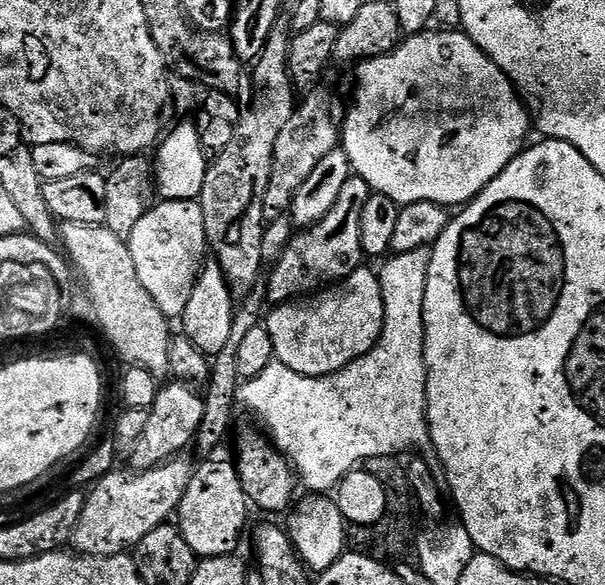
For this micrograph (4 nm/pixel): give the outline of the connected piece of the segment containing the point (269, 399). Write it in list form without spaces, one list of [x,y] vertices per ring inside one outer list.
[[[419,248],[418,250],[410,250],[409,252],[397,252],[389,255],[383,261],[384,269],[379,269],[380,284],[384,287],[384,322],[382,334],[379,336],[378,342],[371,348],[362,358],[358,358],[354,362],[350,362],[350,366],[346,366],[342,370],[338,370],[329,376],[303,376],[294,370],[290,370],[290,366],[273,362],[270,366],[266,366],[266,370],[262,370],[262,374],[258,374],[252,380],[245,380],[239,385],[238,400],[241,405],[244,404],[272,431],[271,439],[274,441],[276,448],[287,456],[288,460],[295,462],[294,467],[299,483],[304,484],[309,493],[328,494],[339,485],[340,481],[353,471],[354,464],[348,460],[357,460],[363,462],[372,455],[386,455],[399,457],[407,448],[428,448],[430,437],[428,435],[428,399],[426,398],[426,382],[428,381],[428,367],[426,366],[426,358],[424,357],[424,303],[426,302],[426,278],[430,270],[431,251],[428,248]]]

